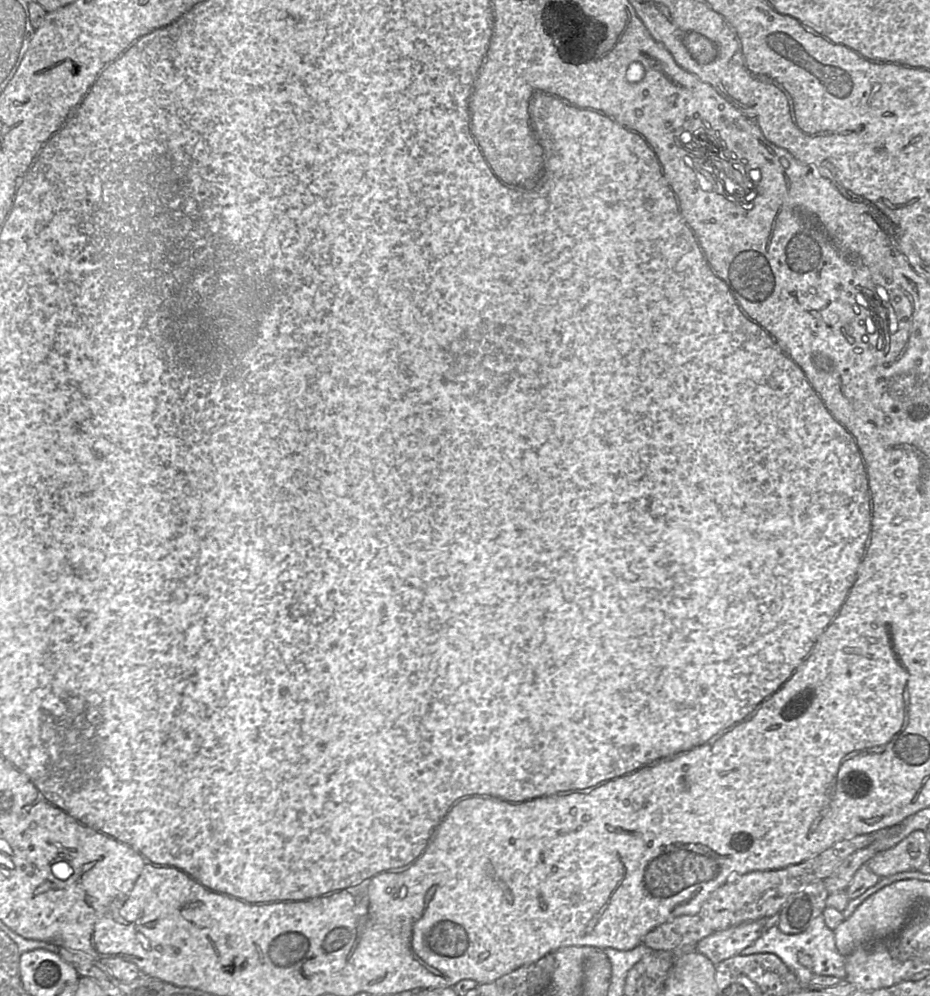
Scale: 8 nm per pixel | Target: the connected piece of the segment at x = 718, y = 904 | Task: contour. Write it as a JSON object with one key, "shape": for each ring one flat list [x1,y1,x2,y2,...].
{"shape":[[863,834,842,840,813,858,778,870,753,871,730,878,712,892,695,915,679,916,648,932,643,944,652,950,670,951,685,945,696,945,703,938,730,927,778,915,787,899,808,884,824,880,849,855,872,844,873,835]]}

